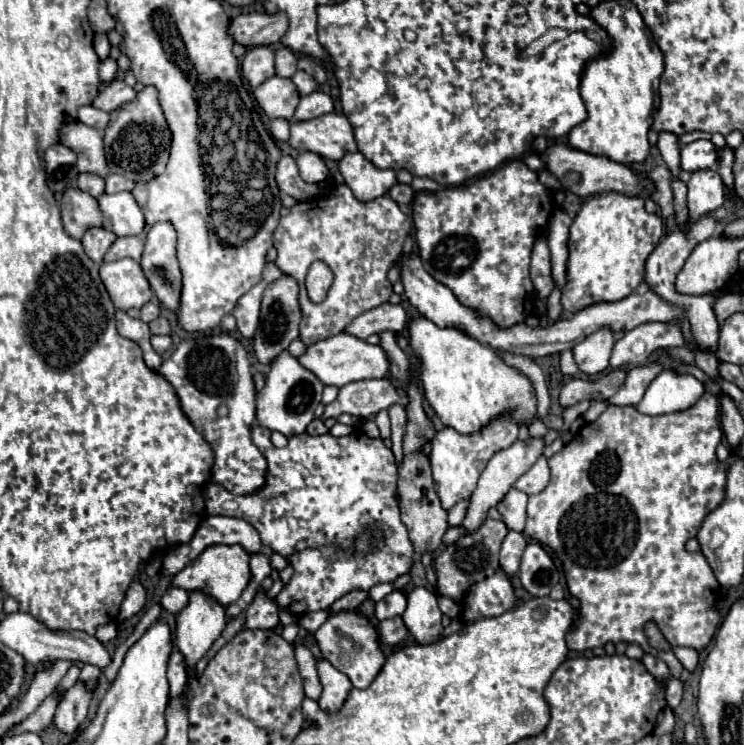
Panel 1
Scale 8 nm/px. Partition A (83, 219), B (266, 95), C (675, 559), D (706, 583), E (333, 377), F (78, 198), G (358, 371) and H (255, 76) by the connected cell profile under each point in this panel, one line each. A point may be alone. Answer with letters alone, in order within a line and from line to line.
A F
B
C D
E G
H

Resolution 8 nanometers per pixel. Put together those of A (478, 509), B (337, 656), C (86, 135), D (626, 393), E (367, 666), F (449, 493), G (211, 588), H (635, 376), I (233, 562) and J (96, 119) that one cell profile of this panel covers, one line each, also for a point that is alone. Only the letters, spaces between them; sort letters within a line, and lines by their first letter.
A
B E
C
D H
F
G I
J

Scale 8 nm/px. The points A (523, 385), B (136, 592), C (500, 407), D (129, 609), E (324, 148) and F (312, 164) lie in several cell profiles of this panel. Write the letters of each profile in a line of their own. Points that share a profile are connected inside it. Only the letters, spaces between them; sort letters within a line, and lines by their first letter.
A C
B D
E
F

